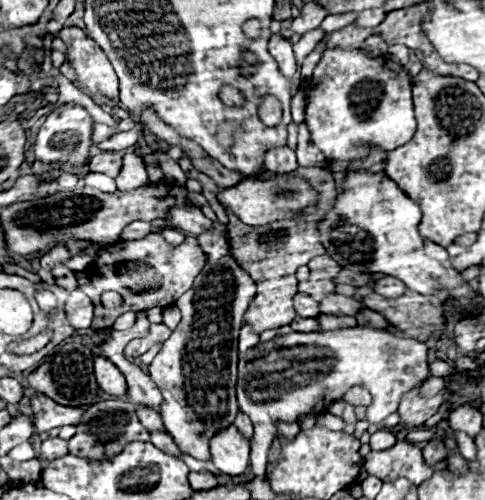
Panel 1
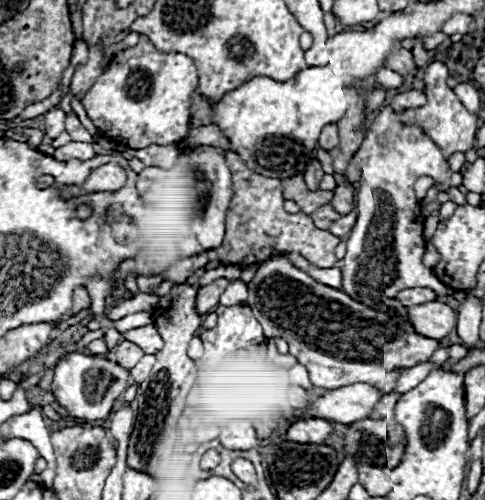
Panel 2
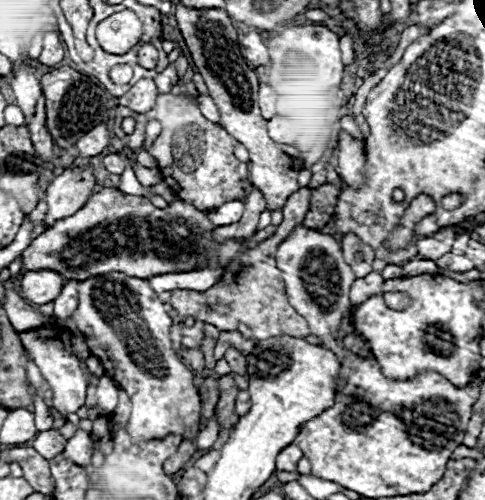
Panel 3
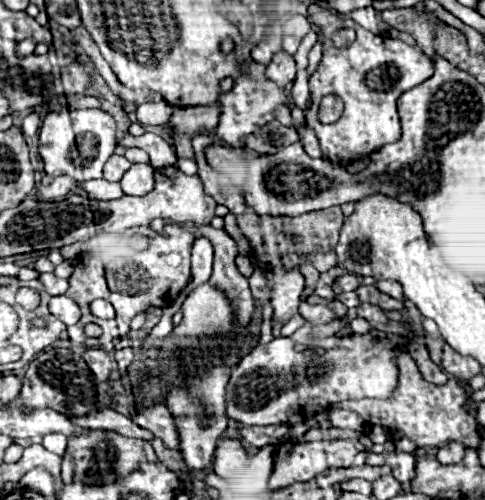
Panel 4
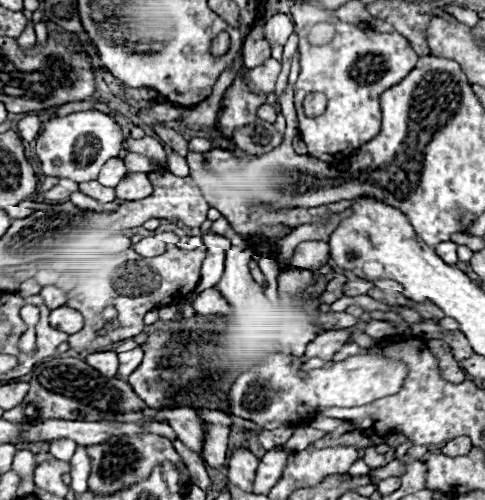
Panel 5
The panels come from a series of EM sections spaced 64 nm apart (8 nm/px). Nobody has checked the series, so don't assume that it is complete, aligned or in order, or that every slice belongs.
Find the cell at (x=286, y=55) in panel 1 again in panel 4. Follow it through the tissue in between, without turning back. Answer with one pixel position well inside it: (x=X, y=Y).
(x=283, y=71)

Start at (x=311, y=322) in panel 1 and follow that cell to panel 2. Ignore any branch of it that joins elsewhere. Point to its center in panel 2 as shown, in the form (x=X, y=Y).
(x=341, y=227)

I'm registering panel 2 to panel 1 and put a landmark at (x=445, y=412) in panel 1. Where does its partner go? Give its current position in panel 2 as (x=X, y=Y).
(x=468, y=94)

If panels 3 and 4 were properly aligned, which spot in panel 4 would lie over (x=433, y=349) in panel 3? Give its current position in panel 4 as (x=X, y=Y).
(x=385, y=90)

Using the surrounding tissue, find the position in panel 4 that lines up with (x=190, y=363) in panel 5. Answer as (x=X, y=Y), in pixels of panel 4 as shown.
(x=177, y=370)

